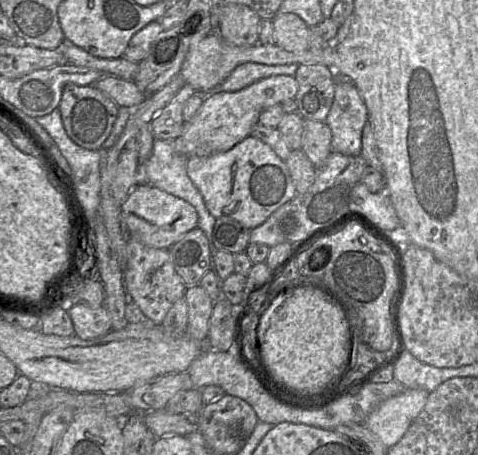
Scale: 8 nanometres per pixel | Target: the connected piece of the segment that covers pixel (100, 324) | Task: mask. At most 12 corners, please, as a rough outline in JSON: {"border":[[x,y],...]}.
{"border":[[104,307],[69,309],[75,335],[95,339],[112,330]]}

